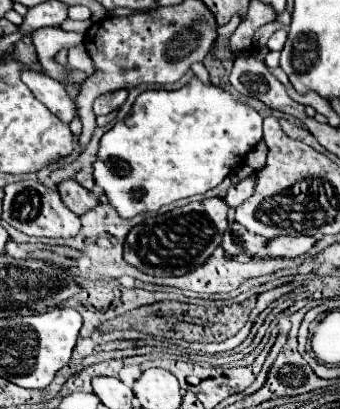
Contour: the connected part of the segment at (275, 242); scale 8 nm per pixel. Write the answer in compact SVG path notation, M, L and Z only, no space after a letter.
M277 236L267 242L265 250L273 258L277 258L277 256L295 258L295 256L305 254L313 244L315 244L313 236L295 236L295 238L293 236Z

